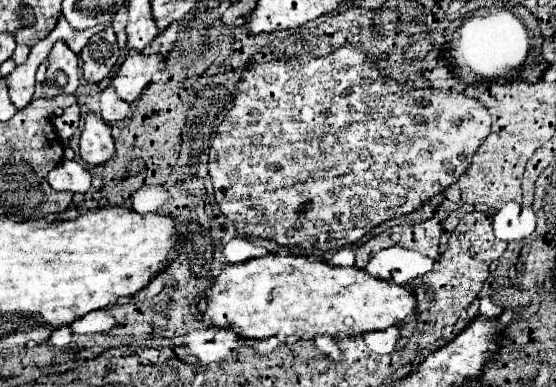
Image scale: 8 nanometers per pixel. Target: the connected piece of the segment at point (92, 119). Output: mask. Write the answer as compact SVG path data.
M93 113L85 115L85 125L79 143L79 155L89 165L105 165L115 157L115 143L111 127L97 119Z

